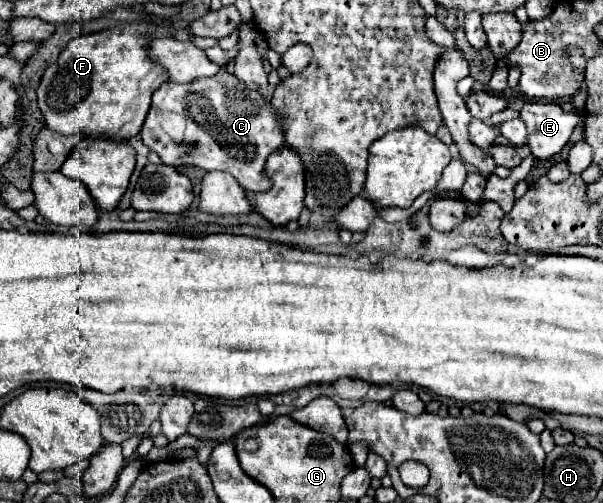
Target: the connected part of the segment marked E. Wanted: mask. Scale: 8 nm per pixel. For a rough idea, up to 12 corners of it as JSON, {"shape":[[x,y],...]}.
{"shape":[[526,102],[528,146],[552,158],[580,124],[580,110]]}

